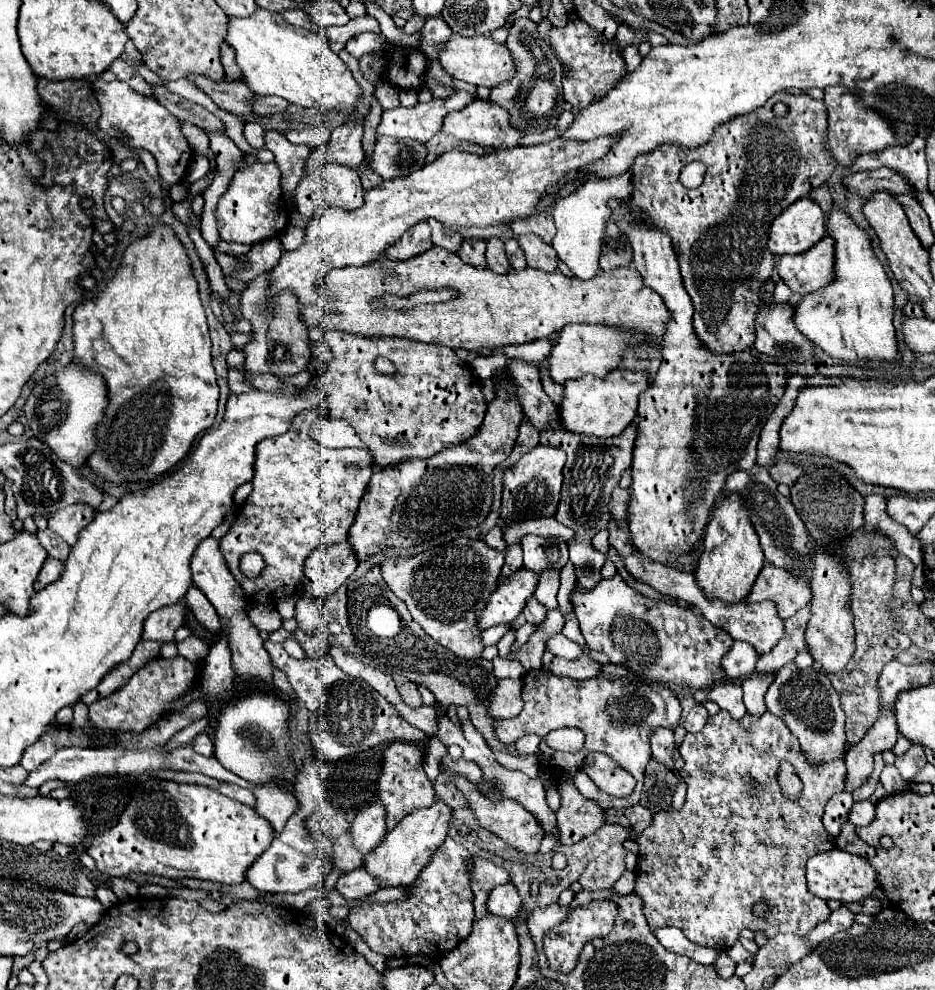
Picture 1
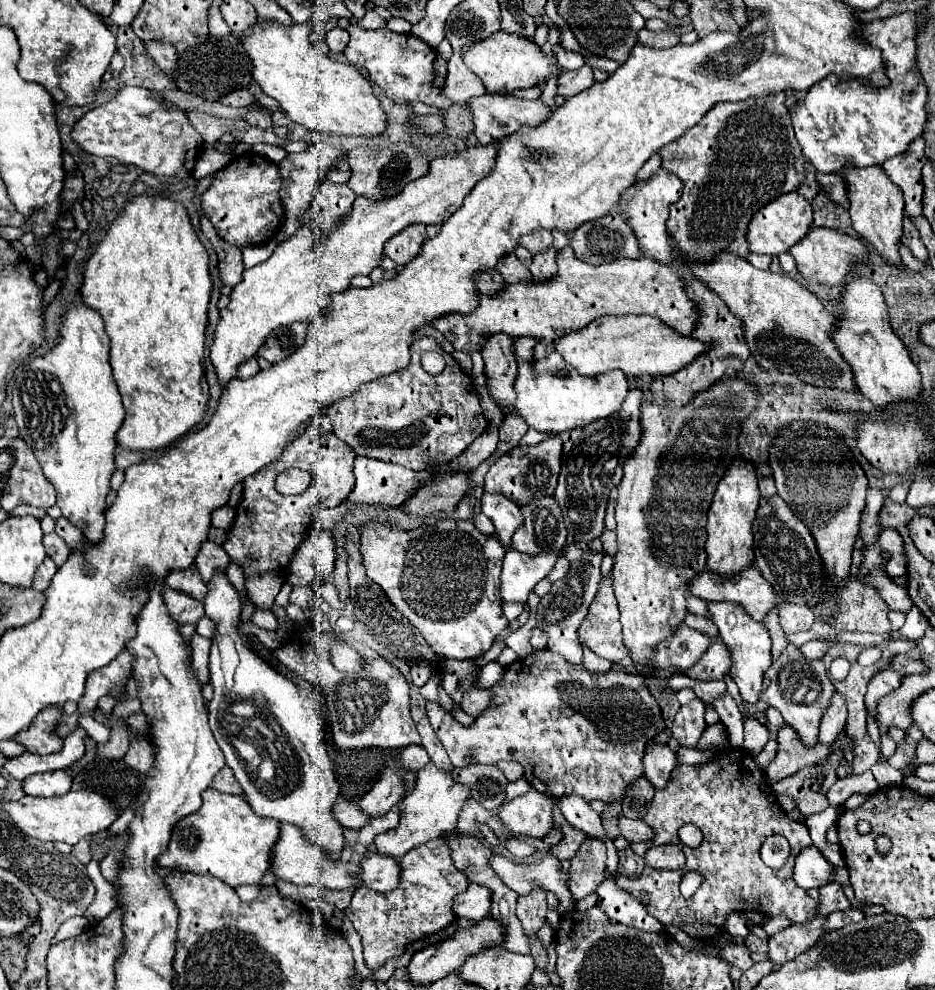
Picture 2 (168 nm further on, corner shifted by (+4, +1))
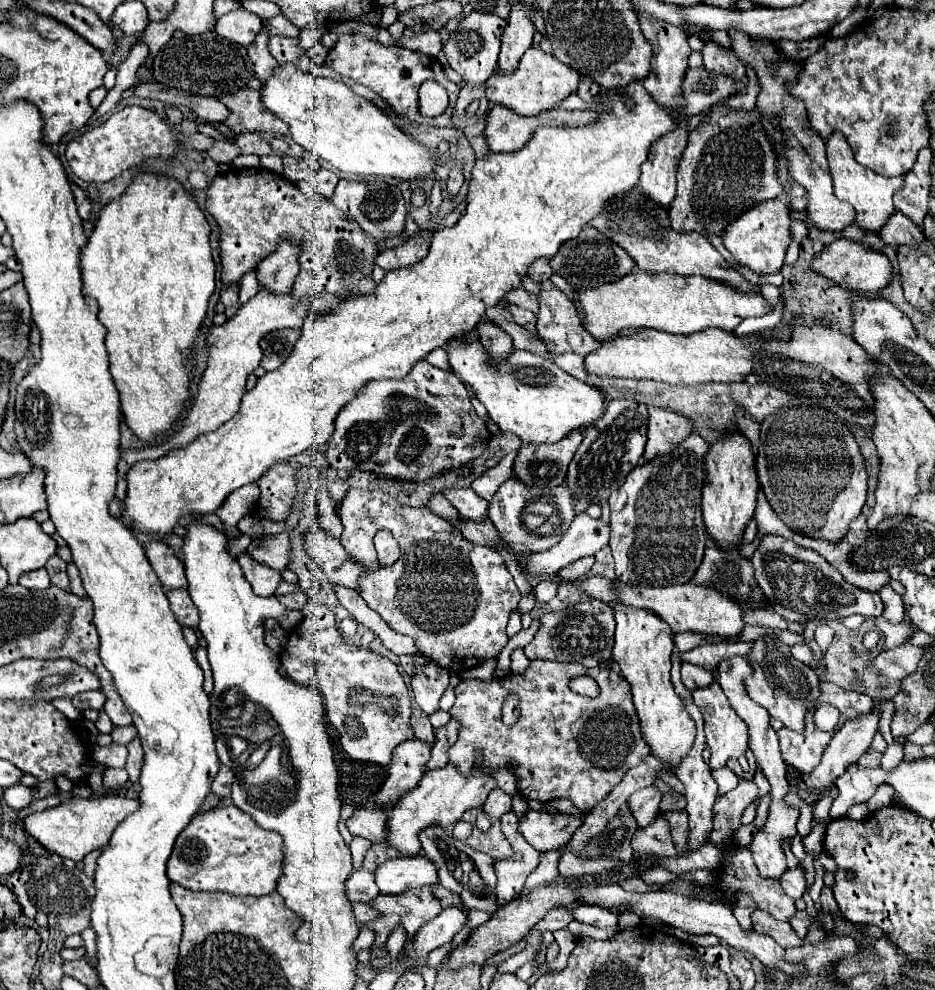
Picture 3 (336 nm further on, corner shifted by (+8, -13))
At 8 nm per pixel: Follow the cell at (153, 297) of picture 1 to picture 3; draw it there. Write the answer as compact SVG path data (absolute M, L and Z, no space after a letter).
M137 175L135 183L115 201L111 201L109 205L105 205L105 209L99 213L99 219L95 223L95 229L87 241L87 247L83 247L81 251L81 269L83 269L83 291L87 297L95 299L99 305L99 321L105 325L107 329L107 337L105 337L105 345L109 351L109 373L117 385L117 391L121 395L121 407L123 407L123 417L127 427L133 431L133 435L151 445L157 443L159 439L165 439L165 435L175 427L175 423L181 419L181 415L187 409L187 401L189 401L189 377L191 373L197 369L195 365L195 339L205 323L207 317L207 307L209 307L209 299L215 291L215 265L213 265L213 257L211 257L211 247L209 247L209 225L205 221L205 215L199 211L195 199L191 193L187 193L175 179L167 179L167 177L157 177L157 175Z

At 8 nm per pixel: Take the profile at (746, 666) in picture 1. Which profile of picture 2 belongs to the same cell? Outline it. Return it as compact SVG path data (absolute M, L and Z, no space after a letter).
M717 637L715 645L707 649L707 655L699 659L699 665L687 669L685 675L697 681L713 681L713 679L723 679L723 675L729 673L729 667L731 667L731 655L723 645L723 641L719 641Z

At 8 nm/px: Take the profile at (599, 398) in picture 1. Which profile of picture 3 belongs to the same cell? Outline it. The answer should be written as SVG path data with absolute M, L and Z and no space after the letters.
M453 339L447 343L447 353L453 373L473 387L499 429L517 435L523 443L557 443L571 431L581 431L599 421L607 409L605 393L599 387L571 377L531 351L513 351L499 367L495 367L479 341L463 345Z

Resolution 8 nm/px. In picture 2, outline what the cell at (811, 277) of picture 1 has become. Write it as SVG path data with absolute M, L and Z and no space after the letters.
M813 227L793 249L791 255L797 261L797 271L807 277L807 279L815 279L819 283L829 283L829 285L837 285L843 283L845 277L849 275L849 271L853 269L853 265L857 263L869 263L869 251L867 247L855 239L849 237L841 231L835 229L821 229L821 227Z

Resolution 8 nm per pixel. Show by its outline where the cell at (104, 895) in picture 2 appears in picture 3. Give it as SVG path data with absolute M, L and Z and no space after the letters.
M87 927L83 933L81 933L81 939L85 941L86 957L89 957L91 965L96 968L98 960L97 953L97 933L93 931L93 927Z

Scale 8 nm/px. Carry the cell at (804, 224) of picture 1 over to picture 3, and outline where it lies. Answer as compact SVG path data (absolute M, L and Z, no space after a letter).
M779 199L761 203L745 211L737 223L731 223L723 235L723 245L731 251L737 263L749 267L755 273L777 273L785 263L785 253L793 241L791 235L791 211Z

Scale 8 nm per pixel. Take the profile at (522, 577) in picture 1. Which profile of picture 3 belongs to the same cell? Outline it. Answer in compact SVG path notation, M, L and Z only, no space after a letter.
M583 513L573 519L571 527L553 549L529 555L523 569L533 579L555 575L555 571L563 569L565 565L581 557L595 555L607 543L609 543L609 525L603 523L601 519L591 519L589 515Z

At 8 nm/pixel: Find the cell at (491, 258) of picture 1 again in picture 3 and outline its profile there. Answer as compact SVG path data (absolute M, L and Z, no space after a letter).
M519 285L519 287L513 287L513 289L505 295L505 299L507 299L509 303L513 303L513 305L517 305L517 307L521 307L521 309L529 309L529 311L533 311L533 313L537 313L537 309L539 309L537 295L525 291L521 285Z

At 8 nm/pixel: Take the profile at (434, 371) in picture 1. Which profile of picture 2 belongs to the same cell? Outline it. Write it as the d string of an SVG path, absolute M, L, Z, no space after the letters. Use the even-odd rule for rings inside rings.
M421 337L411 345L409 367L361 385L355 395L331 405L327 417L333 423L333 433L349 445L355 455L409 469L429 469L431 465L449 463L487 427L485 409L481 407L471 377L433 337ZM423 351L437 351L445 357L447 367L441 375L429 375L423 371L419 359Z

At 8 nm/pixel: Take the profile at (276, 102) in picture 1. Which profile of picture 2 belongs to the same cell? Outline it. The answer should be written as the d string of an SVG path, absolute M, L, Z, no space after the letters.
M249 89L233 91L233 93L229 93L229 95L225 95L225 97L219 99L219 103L229 105L229 107L247 107L247 105L251 105L253 101L255 101L255 97L251 95Z

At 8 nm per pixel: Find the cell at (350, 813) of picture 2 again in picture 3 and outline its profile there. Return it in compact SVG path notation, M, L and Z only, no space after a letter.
M355 809L353 815L345 821L351 835L361 835L373 843L383 841L383 819L385 811L381 809Z

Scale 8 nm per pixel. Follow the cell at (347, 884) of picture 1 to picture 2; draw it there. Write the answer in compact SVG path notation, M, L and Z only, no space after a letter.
M379 853L361 859L361 887L373 891L391 891L399 885L399 861L395 857L379 857Z

